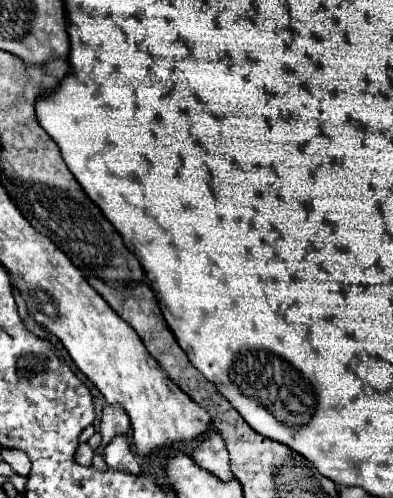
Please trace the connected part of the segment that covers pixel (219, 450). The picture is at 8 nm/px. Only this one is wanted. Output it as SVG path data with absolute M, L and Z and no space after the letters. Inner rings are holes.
M213 428L205 434L205 438L193 450L193 460L201 468L215 474L217 478L223 478L223 480L233 478L233 474L229 470L229 452L225 448L223 438Z

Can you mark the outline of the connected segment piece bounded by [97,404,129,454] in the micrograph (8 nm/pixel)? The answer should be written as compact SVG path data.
M107 404L103 408L103 416L101 416L101 436L103 436L103 442L101 446L97 448L99 454L103 454L103 448L111 442L111 438L115 434L127 434L129 430L129 418L127 418L127 412L121 408L121 406L111 406Z

